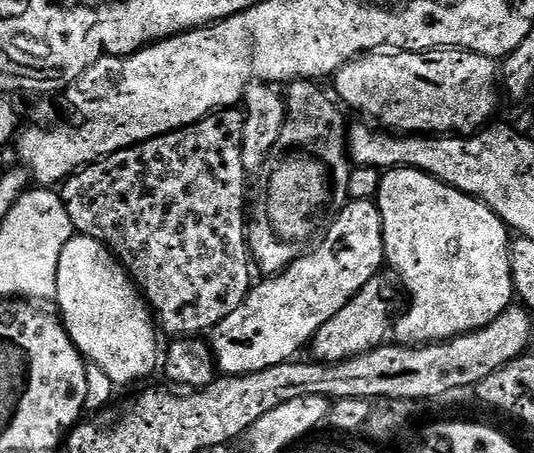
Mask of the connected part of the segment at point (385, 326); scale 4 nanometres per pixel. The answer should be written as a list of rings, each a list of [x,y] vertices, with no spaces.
[[[380,271],[376,277],[369,279],[369,283],[365,283],[365,287],[361,287],[361,291],[357,291],[357,295],[353,295],[353,299],[349,299],[349,303],[345,303],[345,307],[341,307],[341,311],[337,311],[337,315],[333,315],[329,323],[325,323],[325,327],[317,330],[309,342],[310,356],[332,365],[338,361],[348,361],[350,357],[367,353],[384,344],[393,329],[398,292],[400,290],[397,288],[396,278],[390,272]]]

